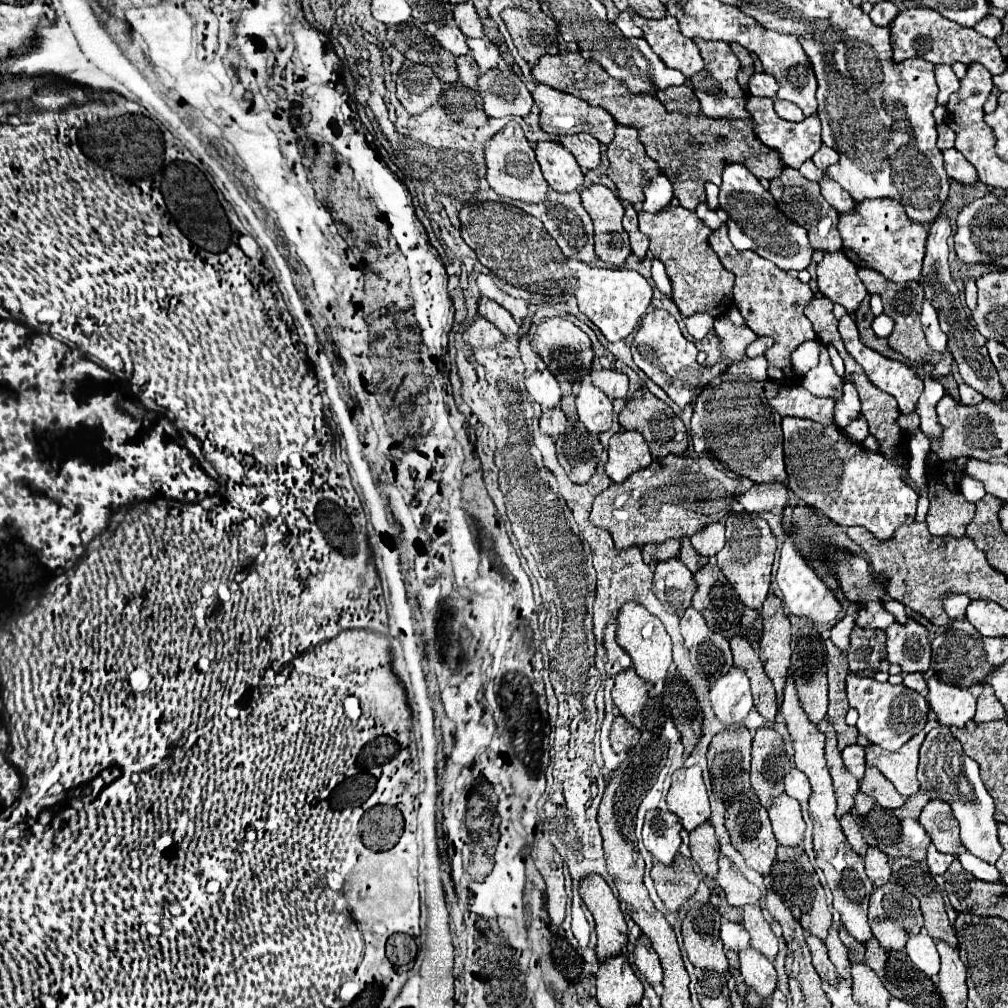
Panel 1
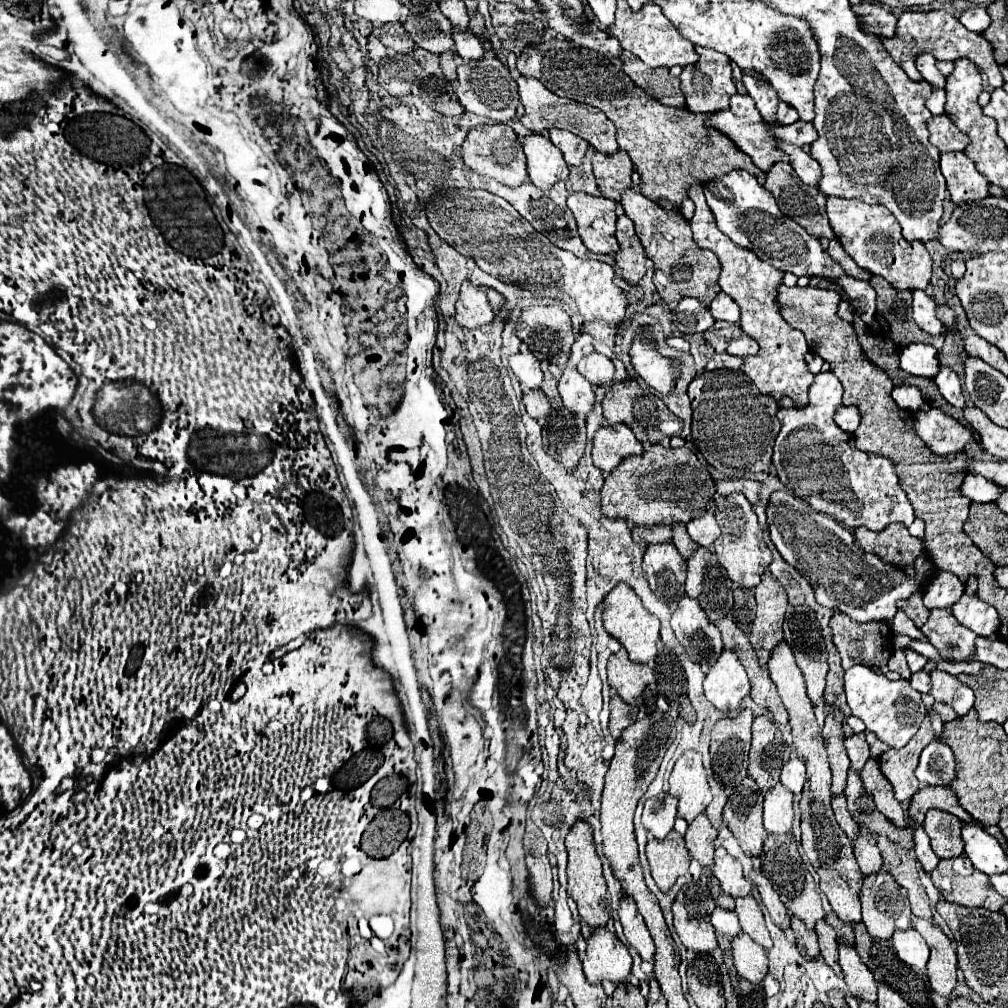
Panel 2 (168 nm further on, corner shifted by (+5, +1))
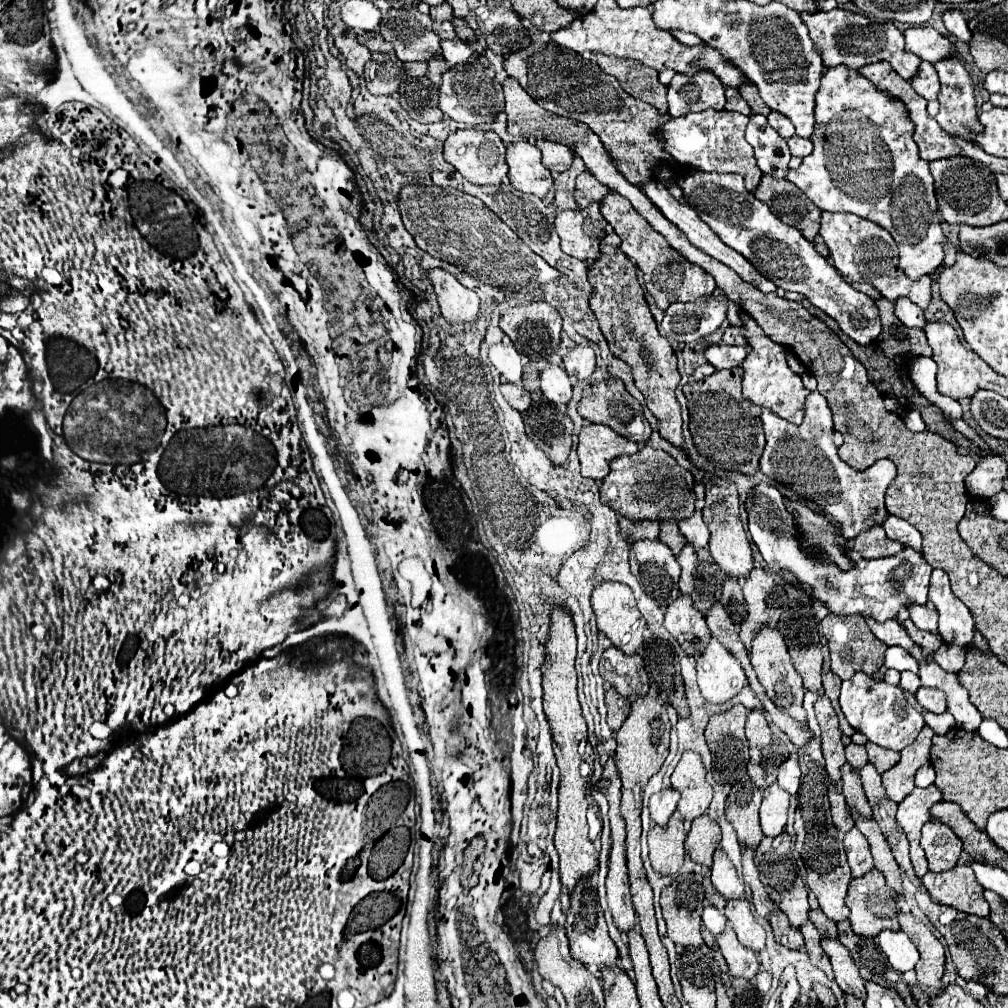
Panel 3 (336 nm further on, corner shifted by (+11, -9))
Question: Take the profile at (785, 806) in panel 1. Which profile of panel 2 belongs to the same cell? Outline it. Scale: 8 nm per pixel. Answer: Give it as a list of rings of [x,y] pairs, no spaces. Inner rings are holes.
[[[781,782],[765,794],[765,830],[771,834],[791,832],[793,794]]]

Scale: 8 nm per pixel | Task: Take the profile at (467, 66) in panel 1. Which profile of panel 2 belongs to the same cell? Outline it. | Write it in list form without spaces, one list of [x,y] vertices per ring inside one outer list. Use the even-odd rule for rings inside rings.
[[[445,52],[445,54],[441,54],[439,58],[441,58],[441,70],[443,70],[445,78],[447,78],[449,82],[455,82],[455,78],[457,78],[455,70],[457,70],[457,66],[463,64],[463,60],[461,60],[455,52]]]

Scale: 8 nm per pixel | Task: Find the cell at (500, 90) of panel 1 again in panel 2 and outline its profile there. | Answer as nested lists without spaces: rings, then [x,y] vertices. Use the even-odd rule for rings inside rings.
[[[487,56],[475,62],[461,64],[457,68],[457,82],[455,82],[455,94],[461,106],[467,112],[473,112],[477,116],[485,116],[493,122],[507,122],[515,116],[515,110],[519,106],[519,94],[517,94],[517,82],[509,76],[509,70],[505,64],[501,64],[497,58]]]

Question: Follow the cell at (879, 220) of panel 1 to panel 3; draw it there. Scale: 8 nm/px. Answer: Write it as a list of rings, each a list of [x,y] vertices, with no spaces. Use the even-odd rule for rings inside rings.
[[[823,212],[821,238],[825,240],[835,268],[841,272],[841,276],[849,282],[867,282],[875,286],[883,298],[897,300],[897,298],[909,298],[919,308],[927,308],[931,300],[931,276],[921,276],[919,280],[911,280],[903,270],[899,268],[899,252],[893,236],[881,228],[879,224],[859,218],[855,214],[833,214]]]

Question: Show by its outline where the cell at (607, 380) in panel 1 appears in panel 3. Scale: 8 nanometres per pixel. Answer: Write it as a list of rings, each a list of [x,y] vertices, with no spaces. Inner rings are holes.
[[[575,346],[569,350],[569,354],[563,358],[565,370],[573,380],[585,380],[591,382],[593,380],[593,372],[595,372],[595,352],[591,350],[591,346]]]

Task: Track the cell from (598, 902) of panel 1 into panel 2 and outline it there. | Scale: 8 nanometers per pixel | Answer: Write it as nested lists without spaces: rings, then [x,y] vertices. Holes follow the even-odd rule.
[[[575,822],[575,826],[571,828],[571,832],[565,838],[565,846],[567,846],[567,854],[569,854],[569,864],[567,864],[569,886],[567,886],[567,892],[577,902],[579,916],[589,924],[589,928],[607,924],[607,920],[611,916],[609,914],[609,904],[605,900],[607,884],[605,884],[605,878],[603,878],[603,870],[601,870],[601,858],[599,858],[597,848],[595,848],[591,824]]]

